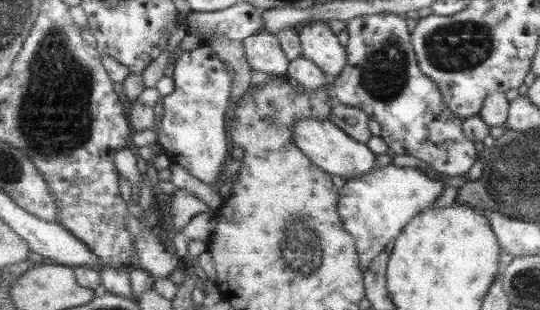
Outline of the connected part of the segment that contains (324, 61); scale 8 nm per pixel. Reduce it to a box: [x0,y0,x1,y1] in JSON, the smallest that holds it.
[300,22,346,79]

